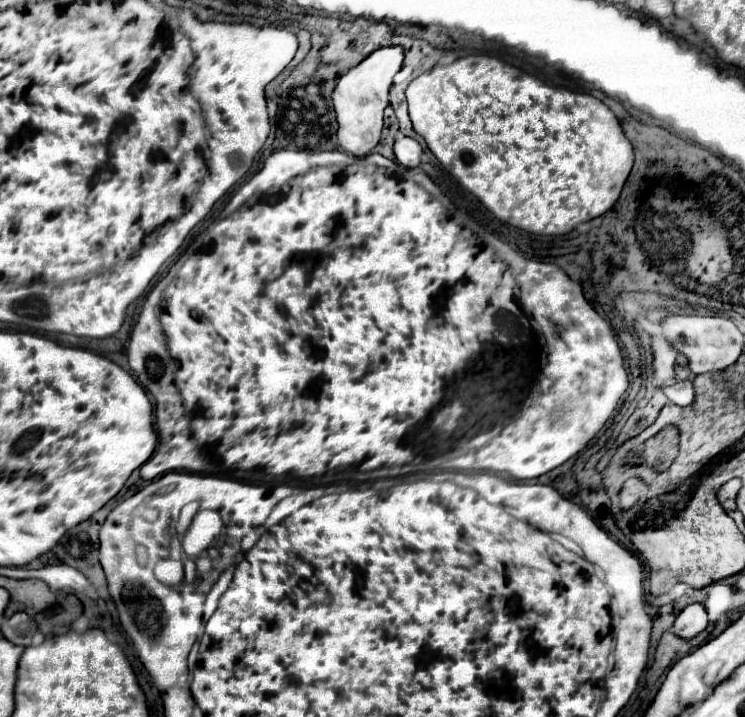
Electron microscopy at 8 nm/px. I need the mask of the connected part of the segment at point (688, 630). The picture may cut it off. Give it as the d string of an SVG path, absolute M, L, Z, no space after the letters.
M690 604L678 614L672 630L676 636L688 640L688 638L694 638L698 632L702 632L706 626L708 626L708 614L706 614L704 606Z

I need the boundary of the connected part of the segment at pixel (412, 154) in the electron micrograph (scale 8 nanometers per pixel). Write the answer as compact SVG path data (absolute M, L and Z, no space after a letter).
M400 138L394 144L394 154L396 160L406 168L416 168L422 160L422 146L414 138Z

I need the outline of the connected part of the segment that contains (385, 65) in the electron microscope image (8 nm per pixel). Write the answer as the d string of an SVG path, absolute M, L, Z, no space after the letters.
M384 46L374 50L358 66L350 68L346 74L338 78L338 84L332 92L332 102L338 118L338 142L346 152L362 158L370 154L378 144L382 130L382 114L384 108L388 106L388 90L392 78L402 68L402 62L404 62L402 46Z

